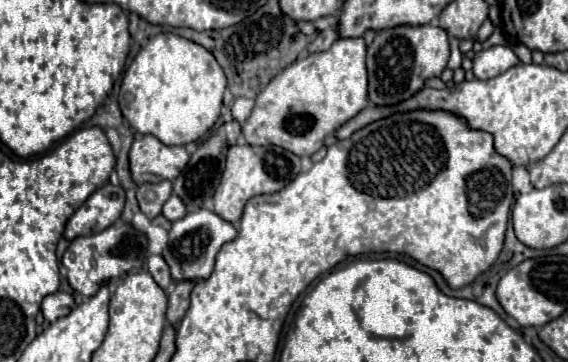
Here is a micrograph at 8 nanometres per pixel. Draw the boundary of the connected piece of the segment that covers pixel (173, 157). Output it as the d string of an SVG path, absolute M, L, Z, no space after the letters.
M140 136L130 148L130 172L136 184L174 180L190 156L184 146L164 146L154 136Z

